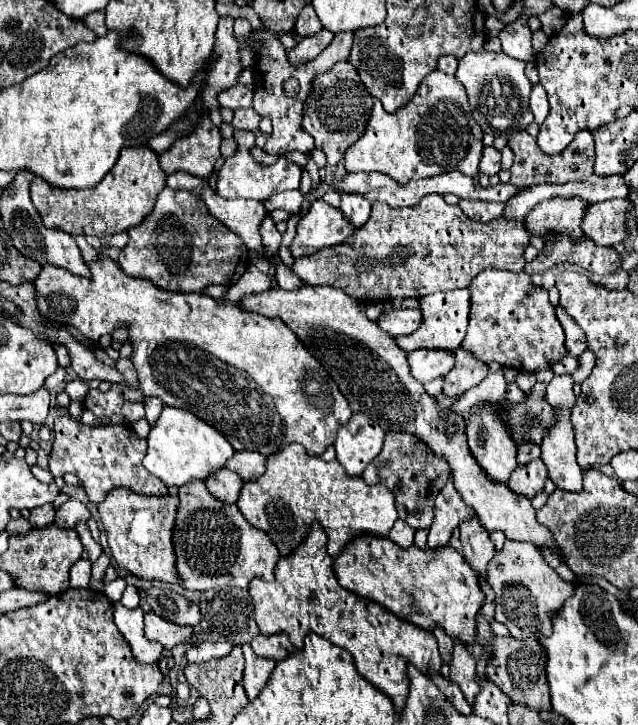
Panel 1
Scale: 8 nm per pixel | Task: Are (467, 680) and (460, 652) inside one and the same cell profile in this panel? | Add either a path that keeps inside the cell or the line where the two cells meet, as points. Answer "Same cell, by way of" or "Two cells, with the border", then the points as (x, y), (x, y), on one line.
Same cell, by way of (465, 666)

